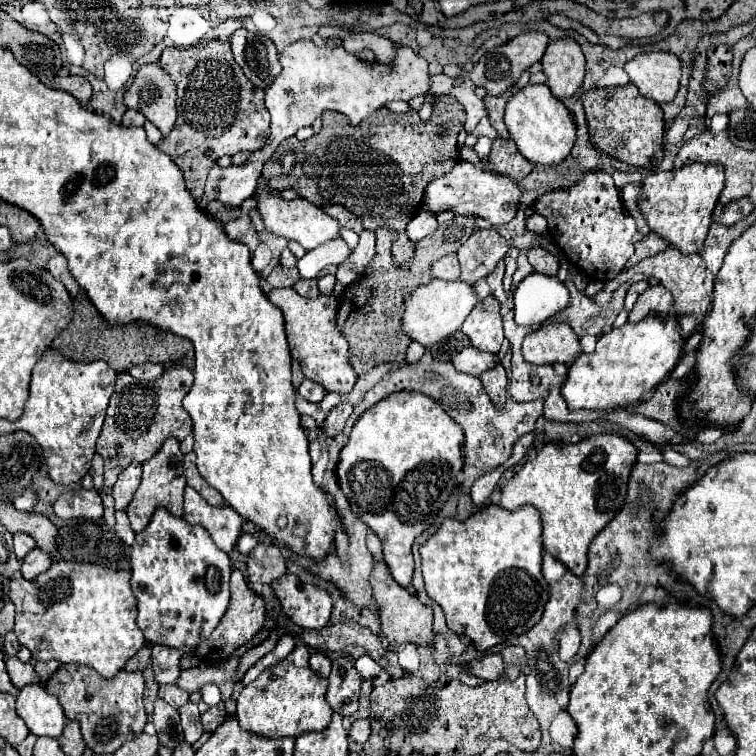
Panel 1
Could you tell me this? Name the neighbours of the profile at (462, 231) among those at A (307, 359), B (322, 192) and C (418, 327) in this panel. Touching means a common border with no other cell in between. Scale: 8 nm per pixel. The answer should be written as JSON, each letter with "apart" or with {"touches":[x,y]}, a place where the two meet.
{"A":{"touches":[345,338]},"B":{"touches":[392,247]},"C":{"touches":[404,306]}}

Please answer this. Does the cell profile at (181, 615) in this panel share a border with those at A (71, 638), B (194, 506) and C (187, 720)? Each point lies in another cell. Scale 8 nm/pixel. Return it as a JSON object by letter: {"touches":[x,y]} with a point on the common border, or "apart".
{"A":{"touches":[136,607]},"B":{"touches":[208,533]},"C":"apart"}

